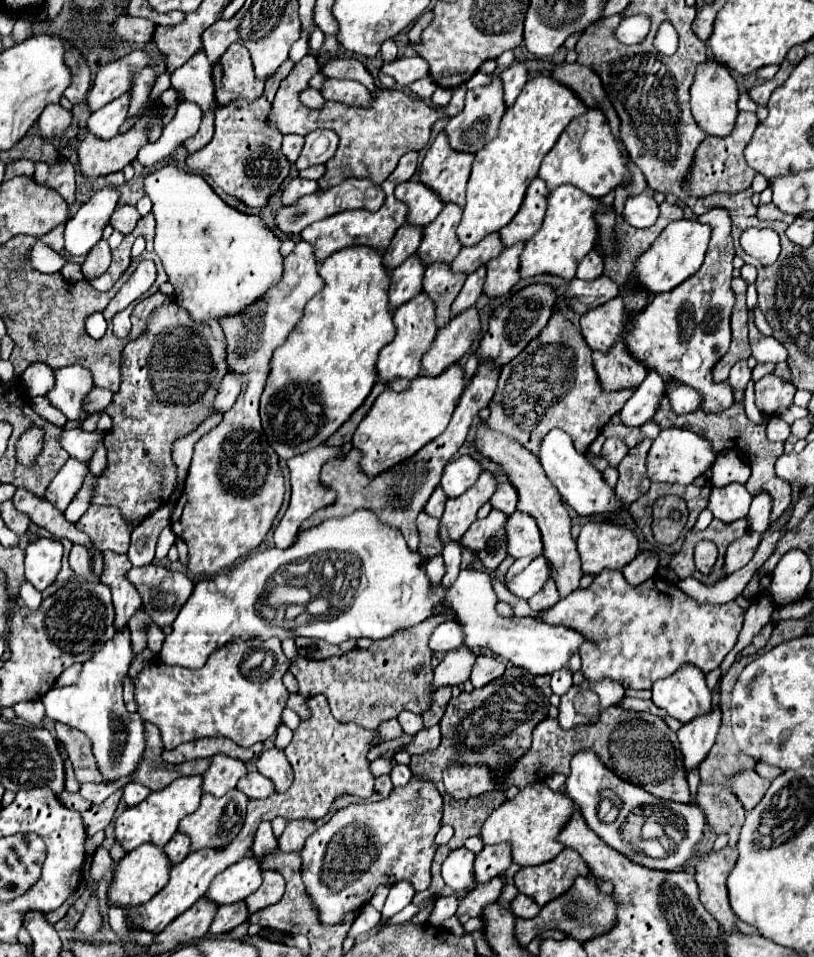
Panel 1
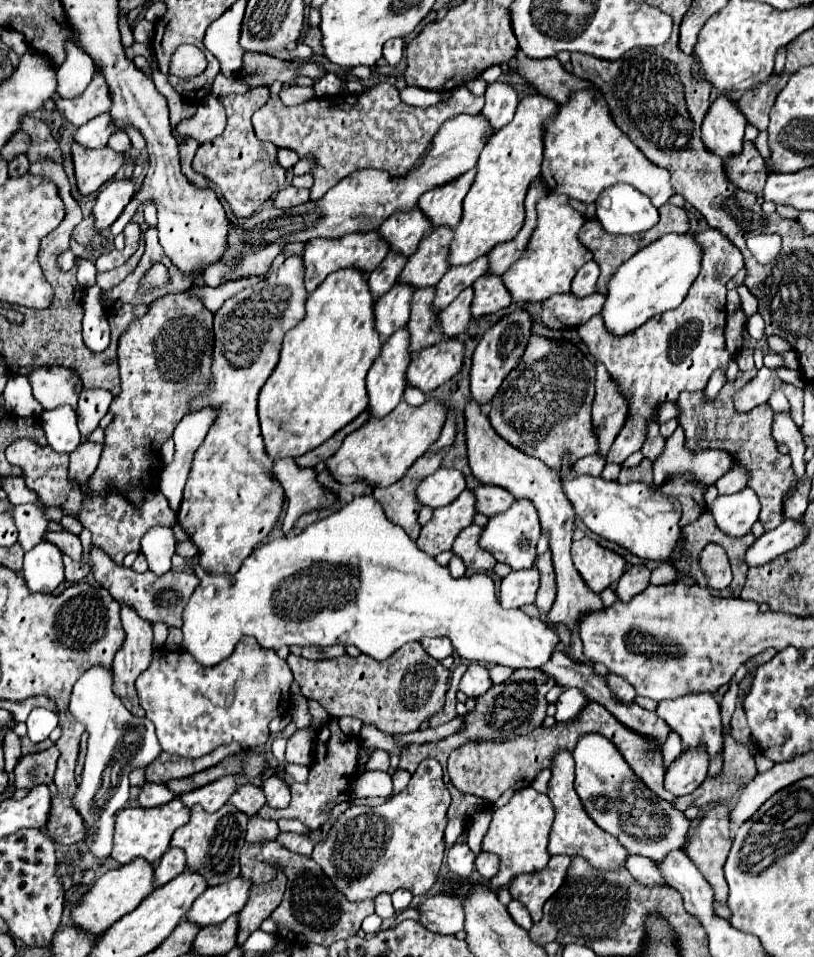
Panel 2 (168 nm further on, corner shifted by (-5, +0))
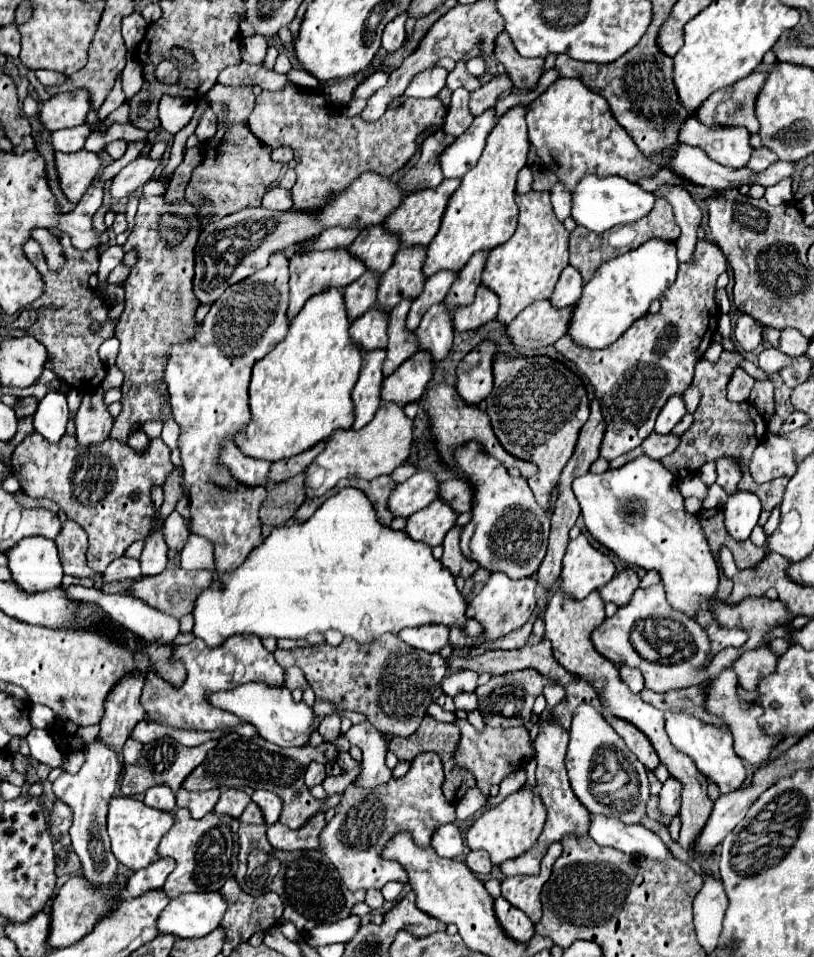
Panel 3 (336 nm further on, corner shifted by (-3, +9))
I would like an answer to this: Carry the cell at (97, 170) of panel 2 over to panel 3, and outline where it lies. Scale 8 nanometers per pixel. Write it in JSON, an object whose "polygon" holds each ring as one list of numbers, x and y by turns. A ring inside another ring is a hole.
{"polygon":[[77,150,77,152,57,152,57,172,59,182,65,192,65,196,71,202,79,202,85,190,91,186,91,182,97,178,101,170,101,158,95,152,89,150]]}

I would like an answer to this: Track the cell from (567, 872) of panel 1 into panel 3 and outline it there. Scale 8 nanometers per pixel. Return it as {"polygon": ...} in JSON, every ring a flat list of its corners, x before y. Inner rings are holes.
{"polygon":[[561,844,549,846,545,858,541,860,541,872,537,876,509,876,501,884,501,894,513,906,521,908,535,924,541,918,541,888,549,880,553,862,561,856]]}

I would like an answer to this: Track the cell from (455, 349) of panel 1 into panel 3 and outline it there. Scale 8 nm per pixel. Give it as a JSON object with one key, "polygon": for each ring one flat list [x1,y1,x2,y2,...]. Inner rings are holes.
{"polygon":[[427,350,413,354,385,378,381,394,383,402,397,402,401,406,407,402,417,402,433,376,433,368,435,362]]}

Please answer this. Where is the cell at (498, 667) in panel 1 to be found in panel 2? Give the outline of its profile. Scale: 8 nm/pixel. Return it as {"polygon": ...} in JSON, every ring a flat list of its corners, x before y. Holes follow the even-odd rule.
{"polygon":[[471,663,459,683,459,691,463,691,467,697,473,697,473,699,483,695,489,687,491,687,491,679,489,679,487,667,479,663]]}

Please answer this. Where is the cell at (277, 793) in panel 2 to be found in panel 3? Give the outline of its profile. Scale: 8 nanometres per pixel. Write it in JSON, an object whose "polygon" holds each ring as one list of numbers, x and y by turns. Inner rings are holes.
{"polygon":[[255,790,251,798,263,810,267,826,279,820,279,814,281,814,281,808,283,808,283,800,275,792,271,792,271,790]]}

